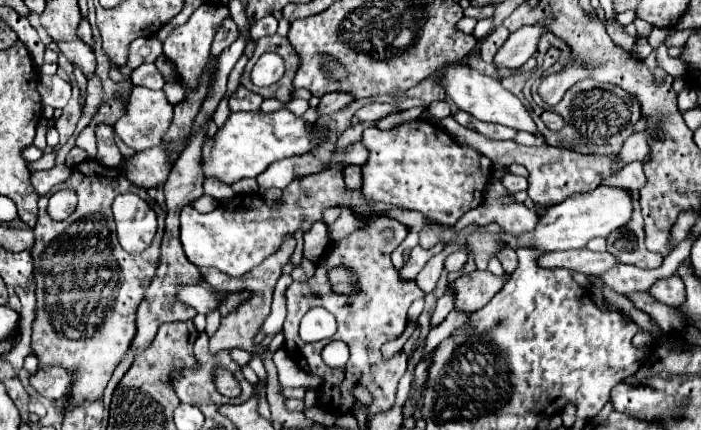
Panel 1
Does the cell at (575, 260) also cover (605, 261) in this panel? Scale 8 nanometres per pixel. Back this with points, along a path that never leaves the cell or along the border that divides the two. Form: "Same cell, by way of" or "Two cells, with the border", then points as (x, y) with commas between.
Same cell, by way of (590, 265)

